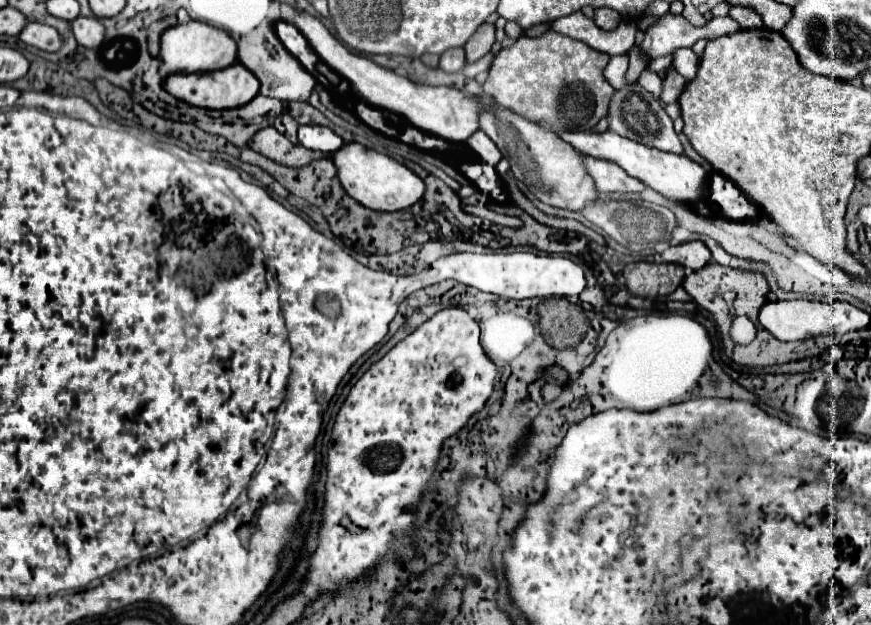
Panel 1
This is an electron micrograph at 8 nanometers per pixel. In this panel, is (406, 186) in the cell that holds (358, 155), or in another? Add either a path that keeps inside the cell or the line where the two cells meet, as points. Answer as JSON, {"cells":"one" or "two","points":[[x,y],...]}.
{"cells":"one","points":[[372,186]]}

